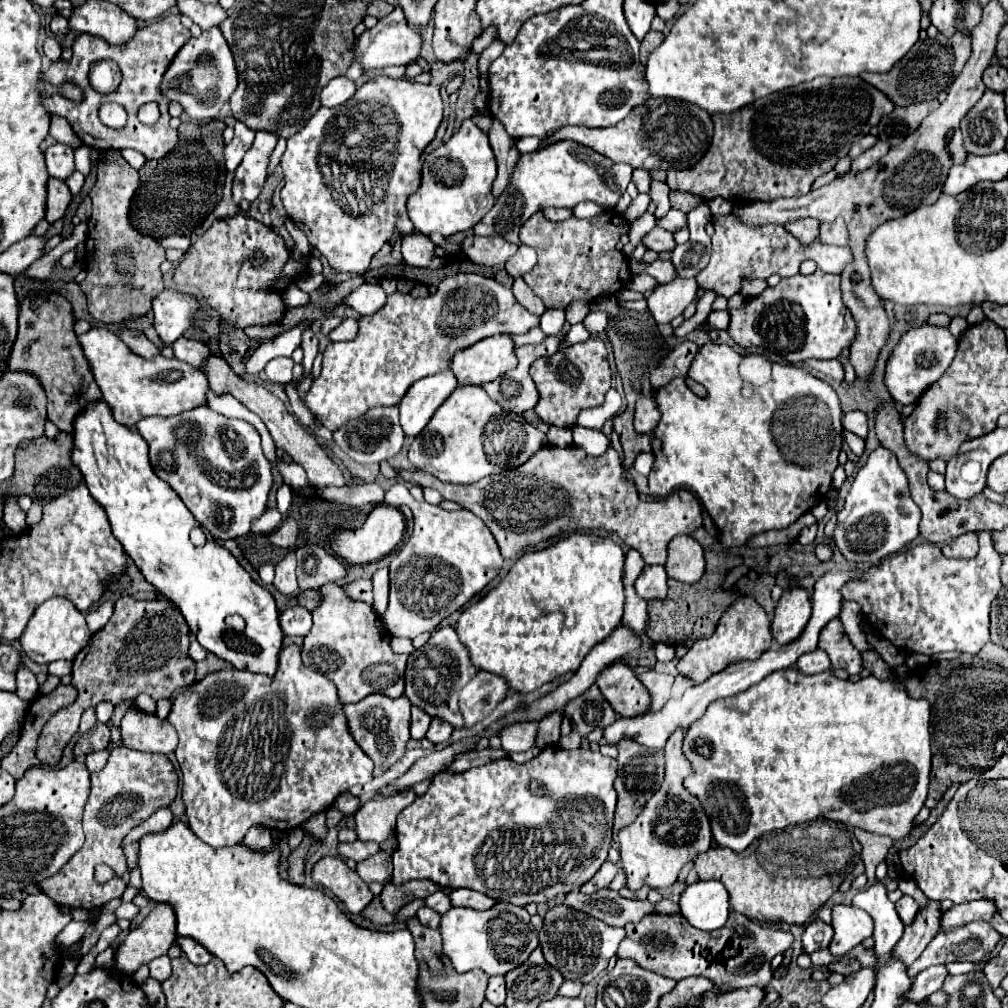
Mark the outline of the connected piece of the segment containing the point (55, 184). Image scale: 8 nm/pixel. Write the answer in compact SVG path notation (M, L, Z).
M49 178L49 182L47 182L47 216L45 218L49 222L59 220L65 214L69 202L71 202L69 186L59 178Z

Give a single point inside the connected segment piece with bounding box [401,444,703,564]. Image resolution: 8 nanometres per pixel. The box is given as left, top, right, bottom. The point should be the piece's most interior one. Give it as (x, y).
(559, 486)

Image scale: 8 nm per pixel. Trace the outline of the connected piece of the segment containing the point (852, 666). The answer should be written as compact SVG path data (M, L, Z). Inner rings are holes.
M839 618L831 620L831 624L823 628L823 632L819 634L819 648L827 652L831 660L831 668L843 668L849 674L861 672L861 654L847 638L845 628Z

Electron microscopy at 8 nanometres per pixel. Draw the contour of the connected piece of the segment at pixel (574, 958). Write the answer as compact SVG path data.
M555 904L545 914L545 924L539 932L539 946L547 964L557 968L565 980L579 980L589 984L595 980L617 954L619 942L625 938L625 928L607 926L601 920L593 920L583 912L575 912L563 904Z

